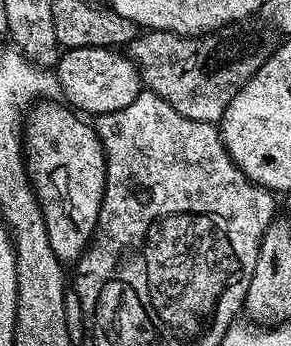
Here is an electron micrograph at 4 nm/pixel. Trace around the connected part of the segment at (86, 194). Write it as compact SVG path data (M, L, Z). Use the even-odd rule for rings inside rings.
M58 102L37 103L25 121L26 169L30 171L30 185L42 207L52 250L63 262L77 262L98 225L106 190L106 151L93 123L87 122L77 111L54 103Z

